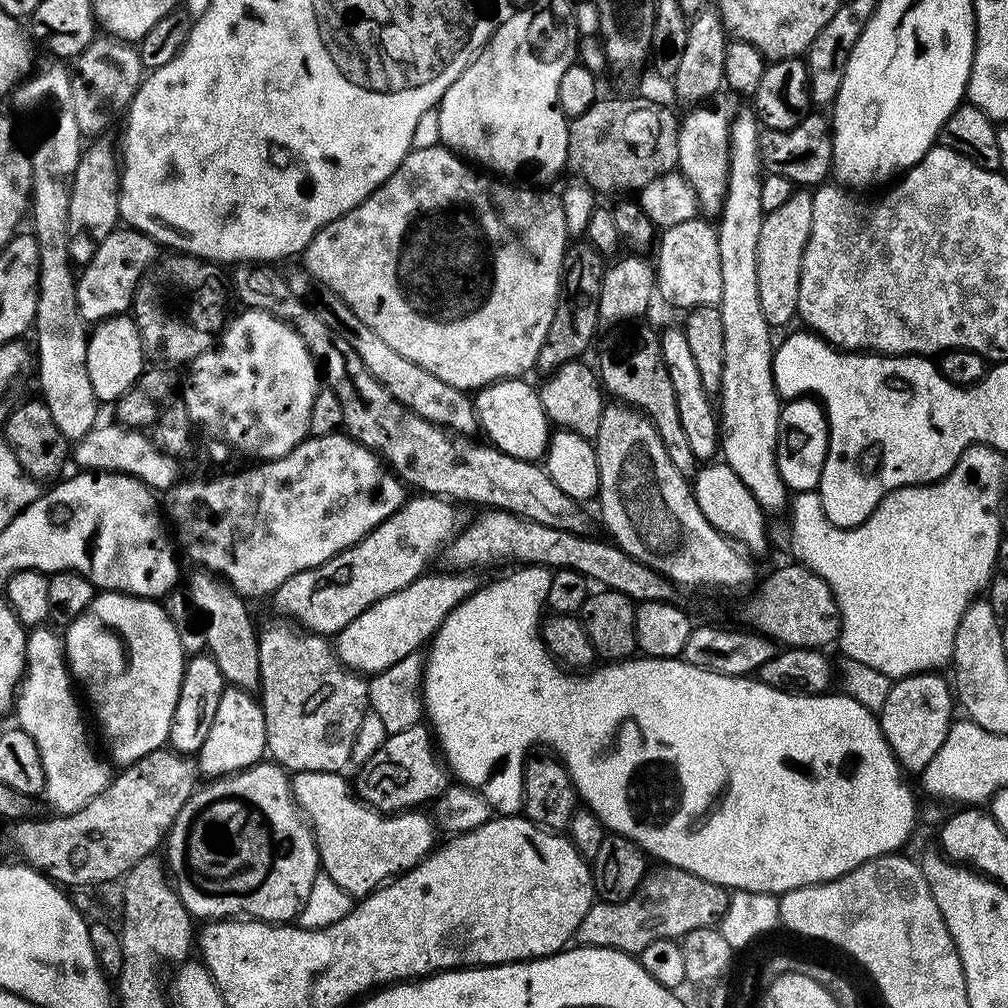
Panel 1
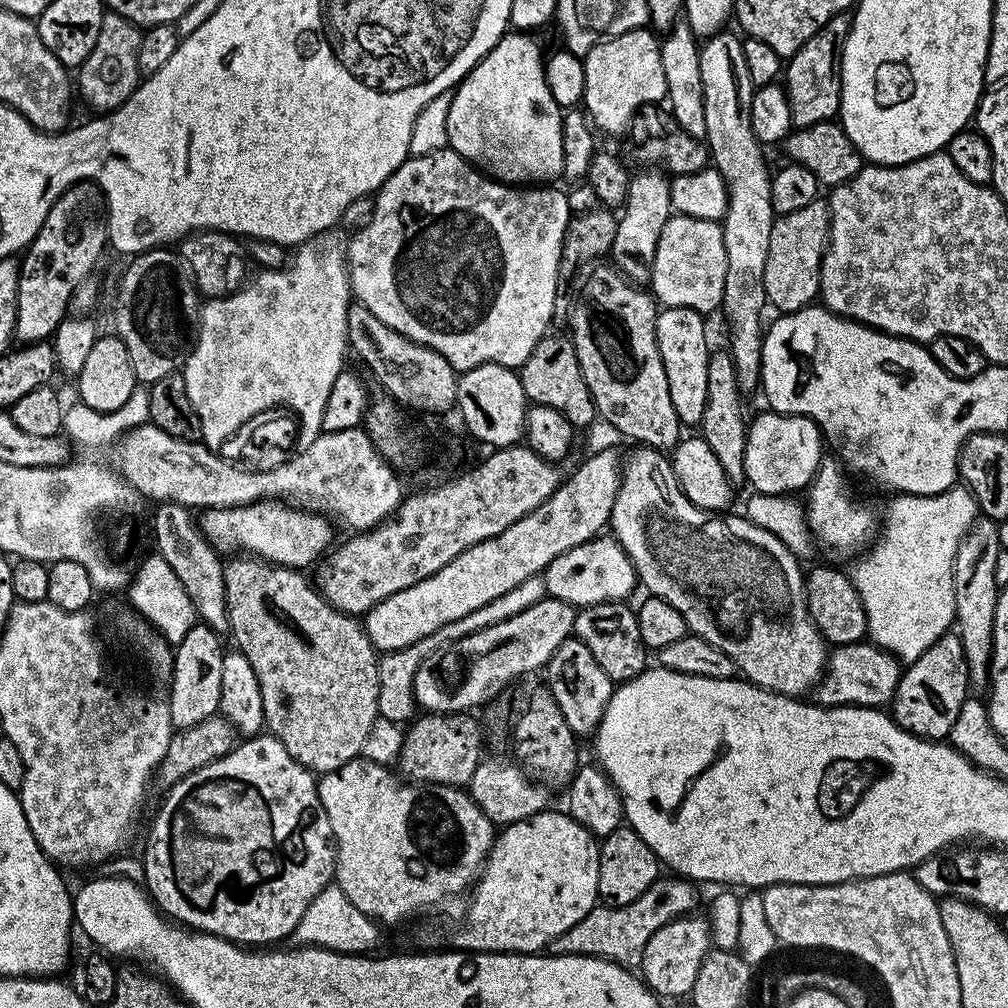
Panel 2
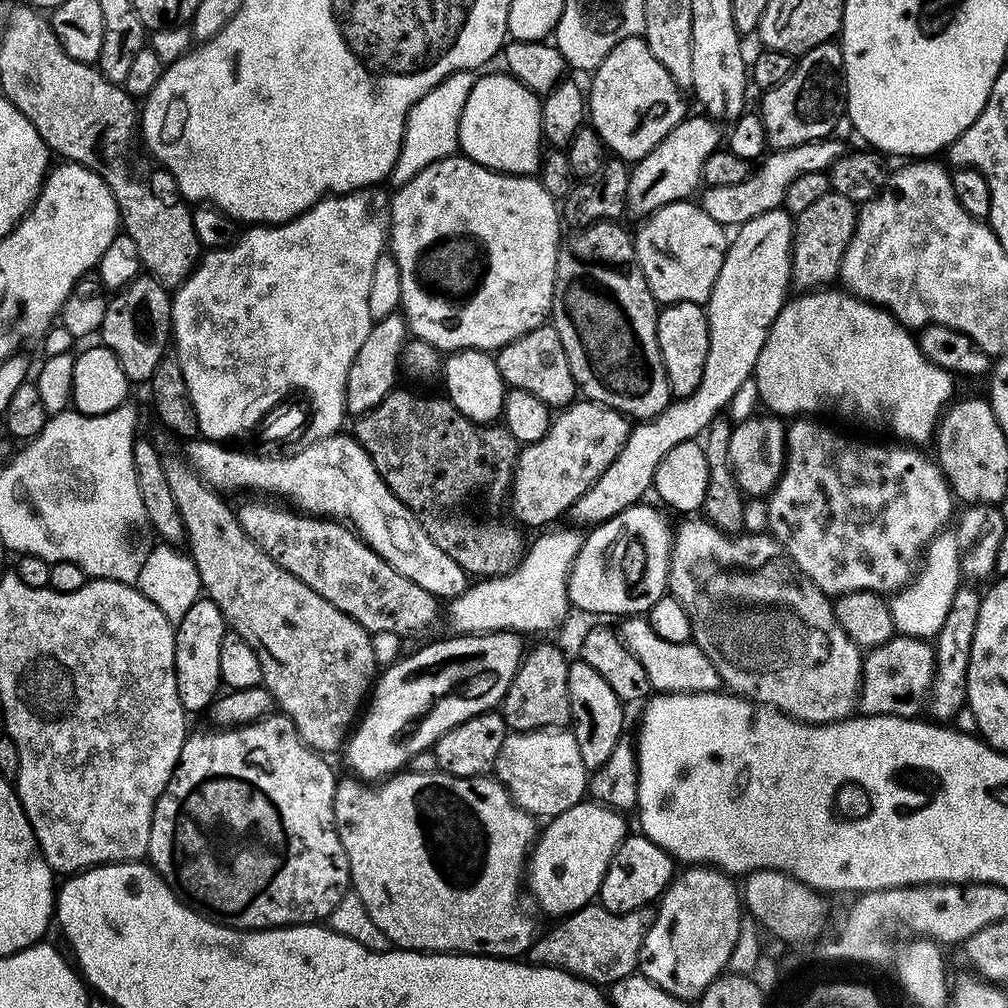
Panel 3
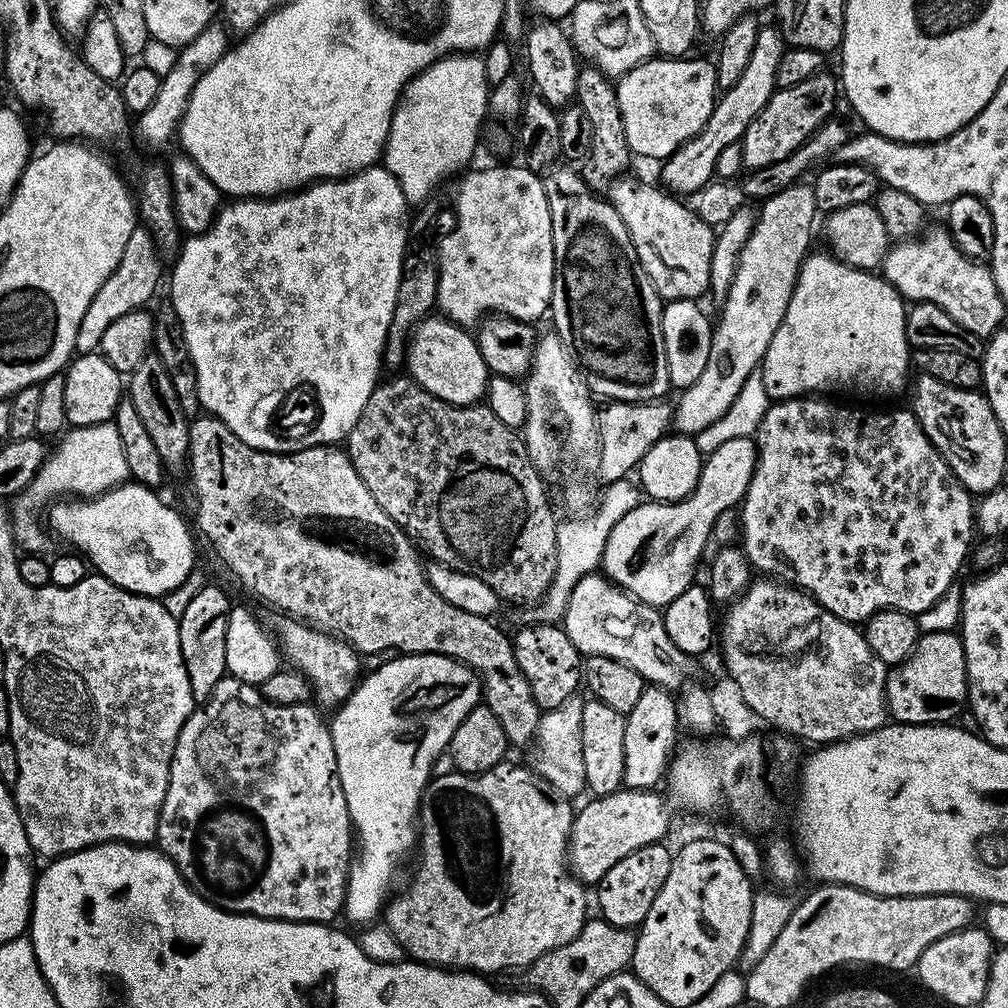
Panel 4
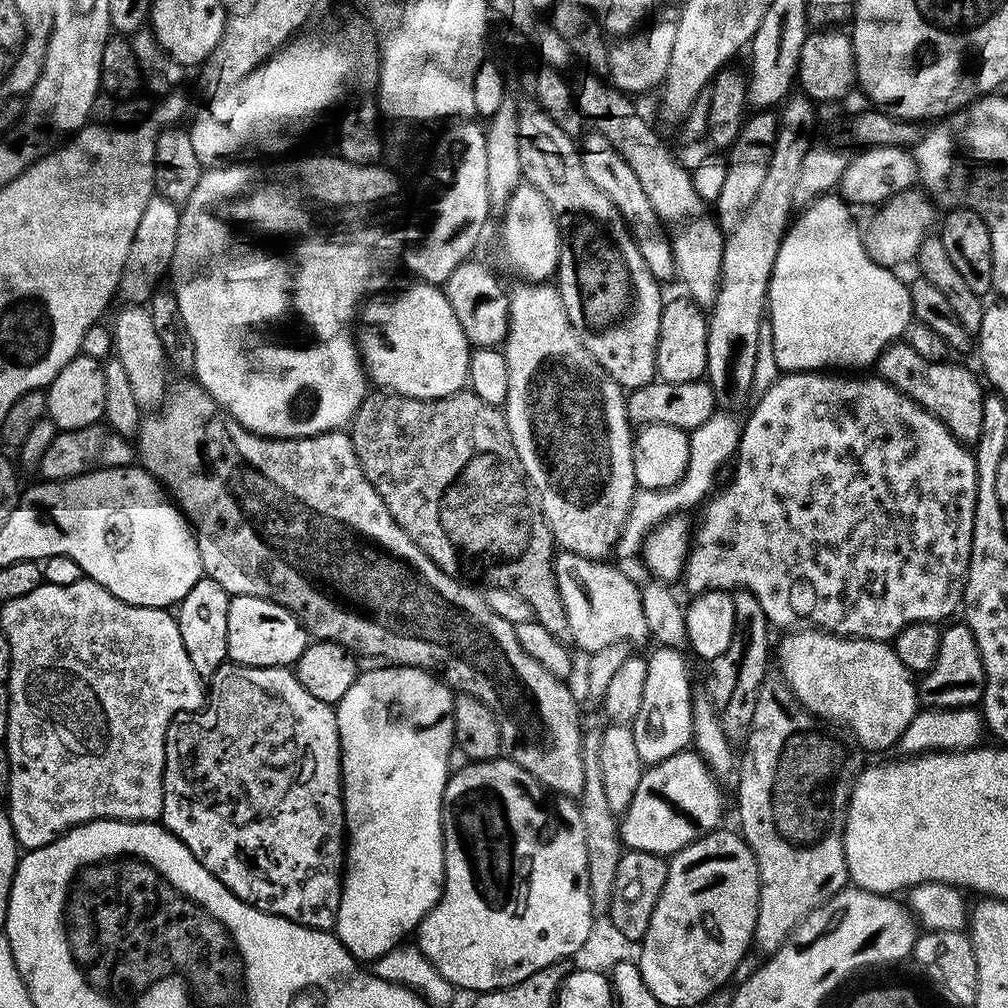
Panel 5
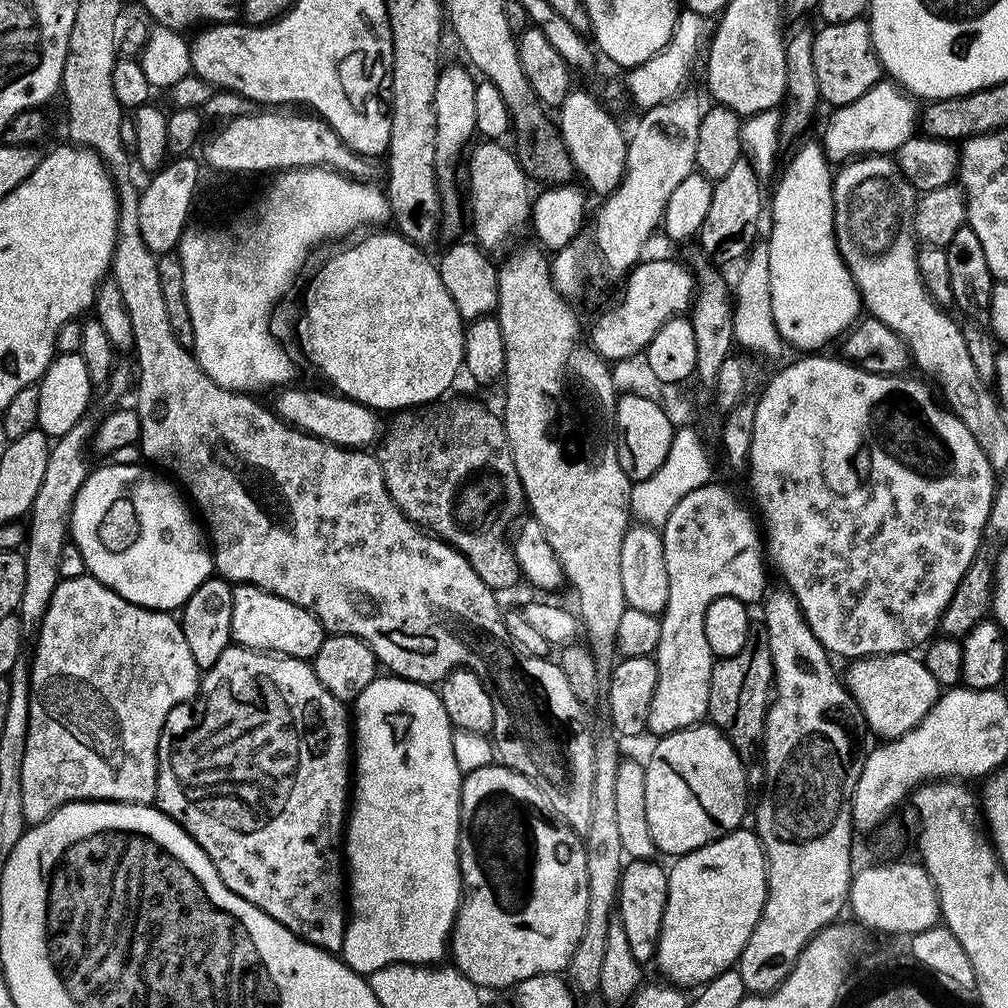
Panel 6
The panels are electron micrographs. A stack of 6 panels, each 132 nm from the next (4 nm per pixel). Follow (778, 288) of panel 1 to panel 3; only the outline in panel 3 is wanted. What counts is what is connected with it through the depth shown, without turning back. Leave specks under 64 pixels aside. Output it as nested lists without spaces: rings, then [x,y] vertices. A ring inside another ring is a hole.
[[[830,190],[795,217],[790,279],[795,287],[797,284],[800,290],[820,290],[839,277],[842,254],[846,254],[846,246],[856,229],[857,211],[857,205],[850,198]]]

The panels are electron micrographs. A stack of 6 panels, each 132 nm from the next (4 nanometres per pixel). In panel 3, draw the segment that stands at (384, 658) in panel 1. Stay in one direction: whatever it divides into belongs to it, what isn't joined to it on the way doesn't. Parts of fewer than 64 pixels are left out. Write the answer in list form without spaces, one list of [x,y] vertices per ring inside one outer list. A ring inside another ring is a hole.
[[[778,207],[750,218],[735,229],[706,305],[708,353],[698,390],[689,396],[673,399],[662,414],[652,420],[639,421],[629,431],[618,458],[610,462],[590,490],[574,502],[570,516],[577,520],[577,525],[598,525],[632,504],[641,503],[652,488],[658,462],[662,462],[662,458],[666,458],[666,454],[670,454],[670,450],[682,441],[703,437],[710,422],[716,420],[727,409],[734,394],[738,394],[738,386],[753,379],[758,354],[766,342],[768,331],[790,296],[793,227],[793,213]]]

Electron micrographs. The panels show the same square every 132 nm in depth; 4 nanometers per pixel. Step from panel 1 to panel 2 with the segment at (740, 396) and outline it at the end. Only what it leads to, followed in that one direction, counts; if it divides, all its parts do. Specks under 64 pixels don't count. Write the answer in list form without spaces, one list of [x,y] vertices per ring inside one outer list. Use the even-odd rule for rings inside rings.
[[[731,30],[709,36],[699,45],[700,73],[702,74],[702,100],[706,106],[706,134],[703,139],[708,145],[711,167],[720,172],[728,192],[728,208],[722,219],[724,245],[726,246],[726,286],[722,312],[732,323],[732,361],[738,374],[741,389],[760,384],[760,359],[764,345],[765,325],[760,325],[760,315],[766,309],[764,298],[764,275],[766,274],[766,250],[770,250],[770,230],[774,213],[770,206],[770,168],[764,165],[764,152],[760,140],[754,134],[750,122],[750,106],[754,89],[750,82],[750,70],[746,70],[744,40]]]

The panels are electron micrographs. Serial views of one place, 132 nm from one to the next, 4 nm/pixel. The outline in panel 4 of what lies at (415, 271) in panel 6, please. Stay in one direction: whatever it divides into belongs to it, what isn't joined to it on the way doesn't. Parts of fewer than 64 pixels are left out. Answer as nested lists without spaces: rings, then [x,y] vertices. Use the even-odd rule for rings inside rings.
[[[436,314],[421,320],[411,333],[406,353],[406,372],[430,394],[451,404],[477,403],[487,393],[490,379],[475,335],[467,327]]]

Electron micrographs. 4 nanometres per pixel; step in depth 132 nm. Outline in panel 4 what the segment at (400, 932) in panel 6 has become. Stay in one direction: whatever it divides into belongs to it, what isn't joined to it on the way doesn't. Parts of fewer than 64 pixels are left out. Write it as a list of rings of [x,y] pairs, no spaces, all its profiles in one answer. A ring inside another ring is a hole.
[[[421,652],[400,654],[395,658],[397,660],[386,661],[377,672],[369,676],[367,673],[347,700],[335,709],[333,716],[336,717],[330,720],[338,778],[342,782],[342,794],[346,794],[358,845],[358,855],[348,869],[348,889],[342,912],[356,926],[371,925],[383,913],[394,892],[392,883],[396,880],[396,871],[408,855],[413,855],[418,844],[420,795],[432,776],[434,758],[446,751],[454,730],[458,730],[466,714],[482,700],[482,685],[476,671],[452,656]]]

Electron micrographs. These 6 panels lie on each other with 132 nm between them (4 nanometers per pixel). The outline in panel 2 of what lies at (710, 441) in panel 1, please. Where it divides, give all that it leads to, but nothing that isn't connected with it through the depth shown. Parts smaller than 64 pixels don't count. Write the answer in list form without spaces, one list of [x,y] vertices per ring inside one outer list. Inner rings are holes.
[[[664,308],[656,314],[656,341],[662,354],[662,366],[666,366],[666,382],[670,382],[670,402],[678,414],[681,425],[698,426],[702,422],[702,413],[706,411],[706,370],[708,369],[708,332],[704,329],[705,317],[689,308]]]

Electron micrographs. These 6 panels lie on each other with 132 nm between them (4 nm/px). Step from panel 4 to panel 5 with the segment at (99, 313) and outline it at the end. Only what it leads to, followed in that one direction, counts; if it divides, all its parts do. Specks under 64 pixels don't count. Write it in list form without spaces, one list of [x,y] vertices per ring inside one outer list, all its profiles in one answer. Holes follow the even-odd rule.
[[[153,194],[142,210],[138,230],[134,230],[134,242],[126,254],[126,266],[120,275],[118,296],[124,304],[147,305],[154,290],[169,275],[174,246],[178,246],[178,226],[180,225],[180,208],[174,202]]]

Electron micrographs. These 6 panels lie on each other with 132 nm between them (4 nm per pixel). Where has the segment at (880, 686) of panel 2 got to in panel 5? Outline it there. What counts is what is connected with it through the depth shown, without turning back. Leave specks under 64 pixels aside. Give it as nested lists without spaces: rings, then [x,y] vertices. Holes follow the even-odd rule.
[[[951,624],[943,629],[934,666],[918,680],[918,700],[924,708],[971,708],[984,699],[984,667],[978,642],[974,642],[967,624]]]

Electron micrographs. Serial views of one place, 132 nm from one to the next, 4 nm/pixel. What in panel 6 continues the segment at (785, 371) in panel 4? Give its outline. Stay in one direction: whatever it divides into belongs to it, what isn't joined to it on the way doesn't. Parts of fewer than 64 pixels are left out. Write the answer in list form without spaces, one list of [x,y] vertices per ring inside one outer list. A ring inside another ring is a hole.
[[[804,144],[788,160],[788,165],[784,168],[784,173],[780,176],[780,181],[776,184],[776,189],[772,192],[772,237],[768,240],[766,251],[770,258],[770,294],[772,295],[772,315],[771,323],[775,324],[778,334],[784,339],[785,345],[796,348],[808,348],[804,350],[824,350],[831,340],[839,341],[847,333],[848,329],[856,323],[862,312],[862,301],[860,292],[856,289],[854,278],[850,270],[844,265],[844,260],[840,257],[840,251],[836,245],[836,232],[834,230],[834,198],[832,197],[833,169],[830,161],[821,145]]]

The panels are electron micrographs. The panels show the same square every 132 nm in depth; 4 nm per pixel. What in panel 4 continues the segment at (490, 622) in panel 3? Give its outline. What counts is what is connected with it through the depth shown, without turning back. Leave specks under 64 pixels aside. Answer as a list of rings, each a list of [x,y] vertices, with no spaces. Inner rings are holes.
[[[625,478],[607,485],[599,493],[598,503],[591,511],[587,514],[573,515],[576,516],[573,520],[561,519],[557,523],[556,577],[552,579],[552,584],[544,595],[543,601],[535,605],[534,612],[536,612],[537,621],[546,624],[563,621],[564,608],[568,605],[568,599],[574,586],[582,577],[593,575],[601,567],[606,538],[610,538],[610,530],[615,524],[622,522],[622,518],[626,518],[630,510],[634,510],[642,503],[641,489],[633,481],[632,485],[630,481],[631,479]]]

